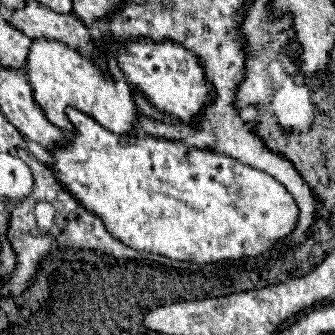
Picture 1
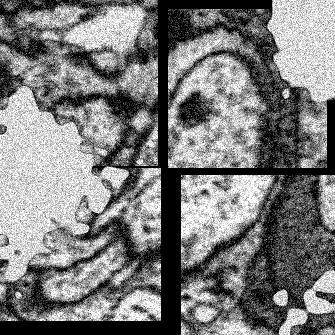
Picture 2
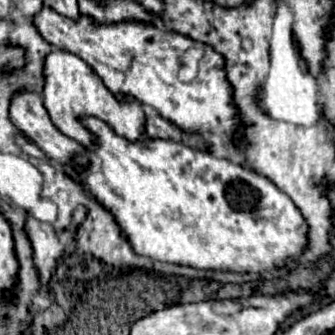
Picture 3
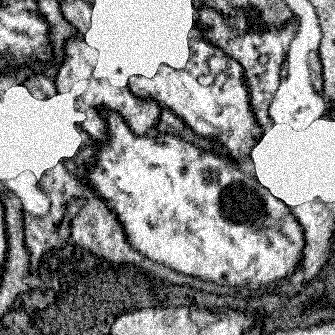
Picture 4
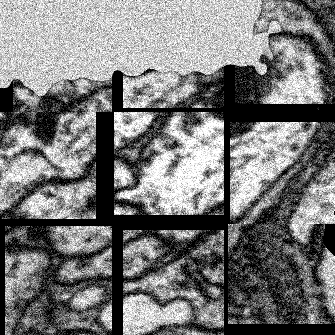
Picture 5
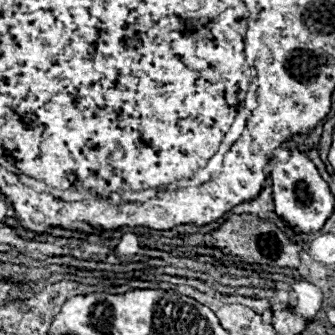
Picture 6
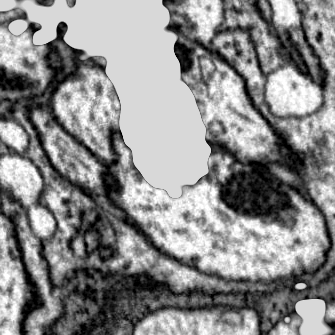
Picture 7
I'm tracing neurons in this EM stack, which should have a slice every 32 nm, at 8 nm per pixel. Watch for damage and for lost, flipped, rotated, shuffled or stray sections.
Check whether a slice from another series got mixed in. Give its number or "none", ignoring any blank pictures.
6

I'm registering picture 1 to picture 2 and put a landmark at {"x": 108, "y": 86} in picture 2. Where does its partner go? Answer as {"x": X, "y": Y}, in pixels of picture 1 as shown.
{"x": 233, "y": 101}

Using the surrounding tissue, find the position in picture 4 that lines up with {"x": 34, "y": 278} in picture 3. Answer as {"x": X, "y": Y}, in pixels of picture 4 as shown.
{"x": 17, "y": 259}

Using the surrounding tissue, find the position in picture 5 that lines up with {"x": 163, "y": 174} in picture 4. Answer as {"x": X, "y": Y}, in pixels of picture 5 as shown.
{"x": 179, "y": 165}

